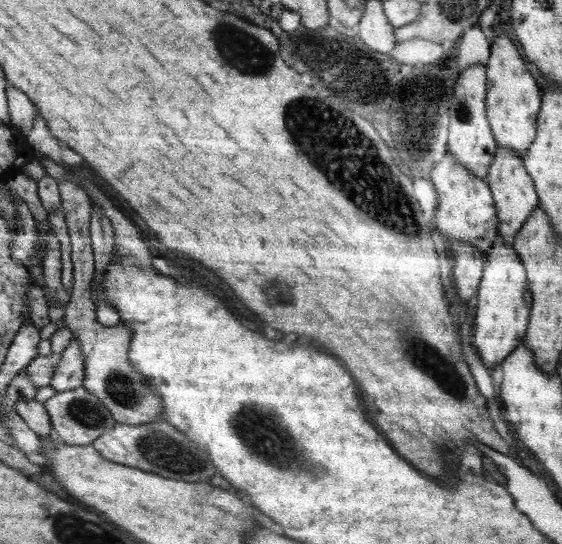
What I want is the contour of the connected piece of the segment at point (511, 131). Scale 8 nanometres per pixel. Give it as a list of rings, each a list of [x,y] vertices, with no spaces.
[[[499,36],[490,46],[486,64],[486,115],[499,147],[505,147],[523,156],[536,135],[537,117],[541,108],[542,87],[531,76],[517,46],[507,36]]]

